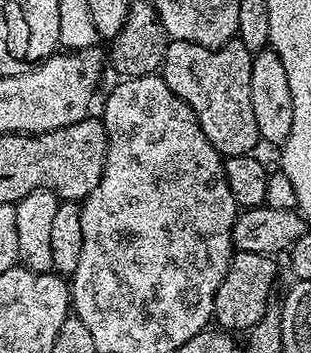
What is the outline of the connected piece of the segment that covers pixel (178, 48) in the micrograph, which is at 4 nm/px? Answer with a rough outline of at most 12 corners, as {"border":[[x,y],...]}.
{"border":[[170,40],[159,76],[222,158],[254,152],[253,54]]}

